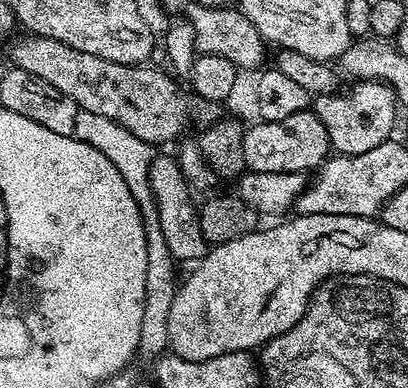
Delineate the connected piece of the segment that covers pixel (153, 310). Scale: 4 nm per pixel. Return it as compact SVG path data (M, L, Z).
M78 111L75 118L75 130L73 136L78 140L84 140L99 154L103 154L115 166L127 184L127 190L135 198L138 208L141 210L141 221L145 231L147 242L147 282L145 283L145 305L143 306L143 326L139 330L139 342L137 343L140 355L157 358L169 348L169 315L171 314L171 302L175 298L179 287L178 281L173 281L173 266L175 259L168 252L167 244L160 230L159 214L156 202L153 200L149 171L155 157L154 145L143 142L143 138L135 138L131 130L123 130L111 118L103 118L101 114Z

